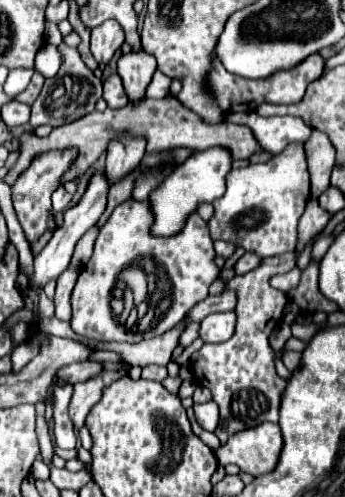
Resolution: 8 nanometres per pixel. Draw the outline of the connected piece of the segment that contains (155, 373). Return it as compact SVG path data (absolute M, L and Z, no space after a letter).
M148 365L142 369L142 377L162 383L168 377L168 371L166 371L166 367L160 367L160 365Z

